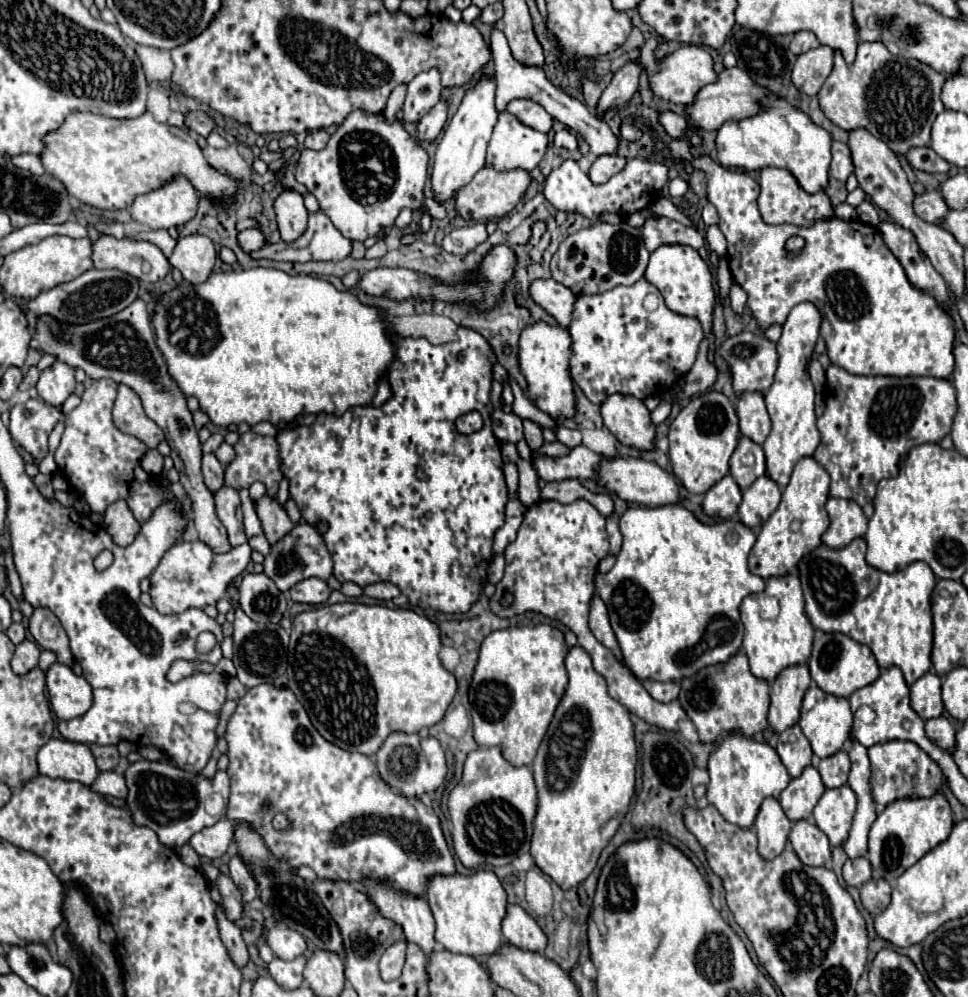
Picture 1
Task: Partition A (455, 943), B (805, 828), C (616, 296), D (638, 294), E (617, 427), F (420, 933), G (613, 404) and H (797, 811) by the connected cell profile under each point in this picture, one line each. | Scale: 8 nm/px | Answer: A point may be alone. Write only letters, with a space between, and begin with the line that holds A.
A
B
C D
E G
F
H

